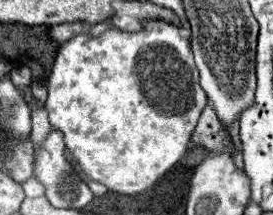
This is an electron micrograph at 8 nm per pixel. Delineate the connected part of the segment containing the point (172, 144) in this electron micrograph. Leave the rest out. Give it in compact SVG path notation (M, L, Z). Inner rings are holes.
M149 20L149 22L143 22L143 30L135 32L135 34L123 32L123 30L117 30L117 28L109 28L107 32L103 32L101 36L95 36L95 38L87 36L87 34L79 34L79 36L71 38L69 42L65 42L57 52L57 58L55 58L51 76L49 76L49 98L47 98L45 108L49 112L51 126L63 134L65 146L71 152L75 164L79 164L83 176L87 180L103 184L111 192L133 196L133 194L141 194L141 192L149 190L165 172L169 172L183 158L183 154L189 148L191 134L193 134L193 130L197 126L197 120L199 120L199 116L201 116L201 112L205 108L205 102L207 102L207 96L205 96L205 90L199 84L199 70L195 66L189 40L181 38L179 30L169 22Z

